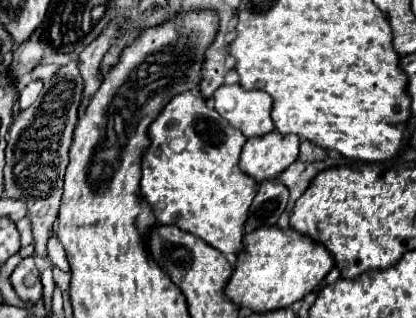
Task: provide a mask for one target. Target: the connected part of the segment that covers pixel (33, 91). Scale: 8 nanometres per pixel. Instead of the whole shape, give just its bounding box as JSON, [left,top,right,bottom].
[20,80,44,110]

